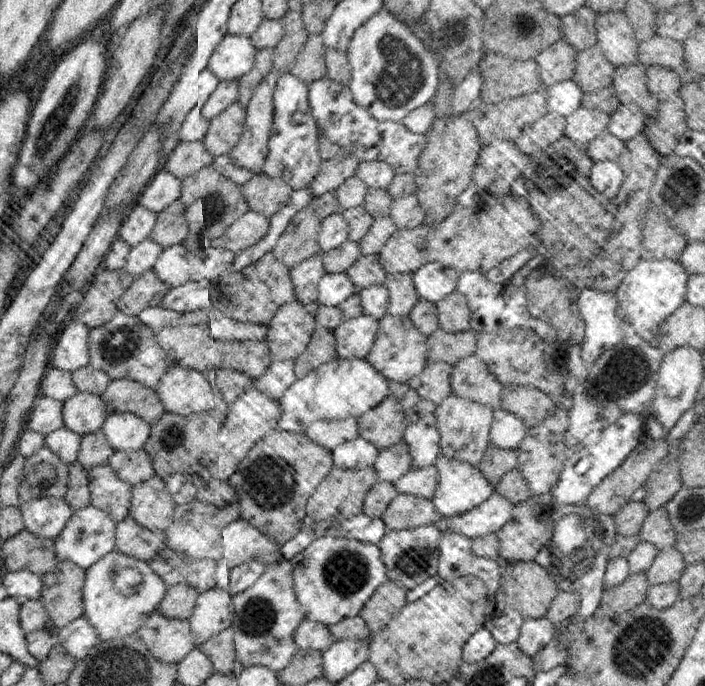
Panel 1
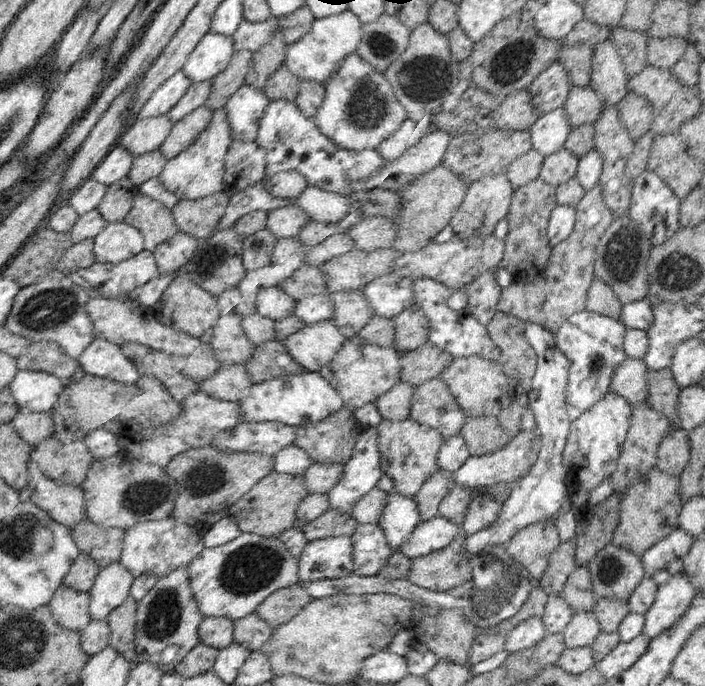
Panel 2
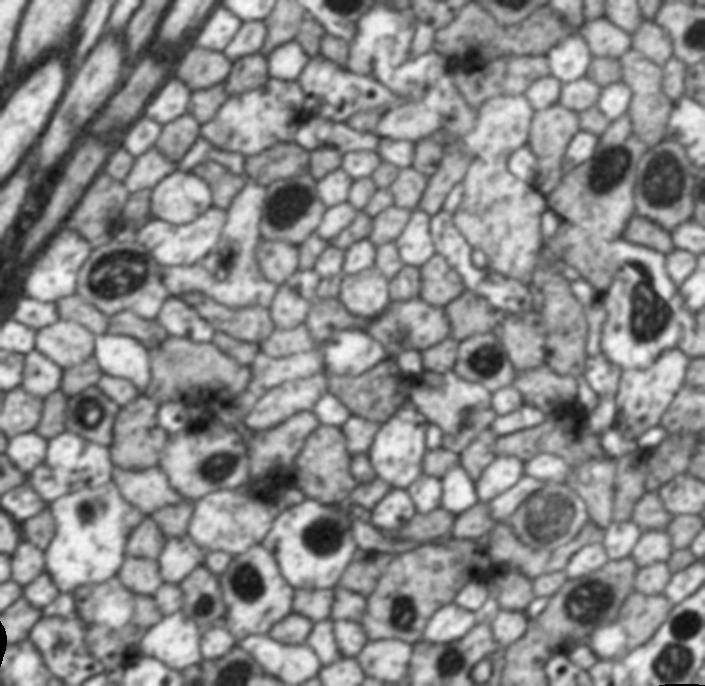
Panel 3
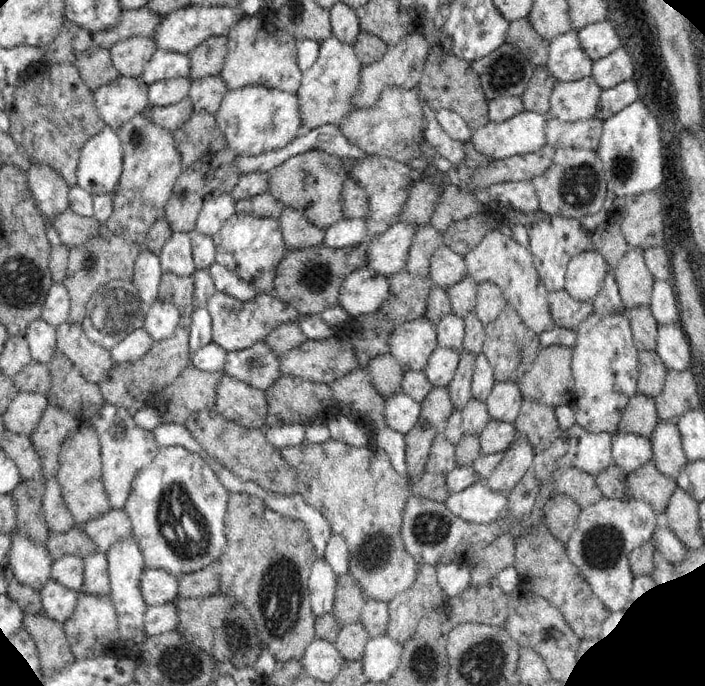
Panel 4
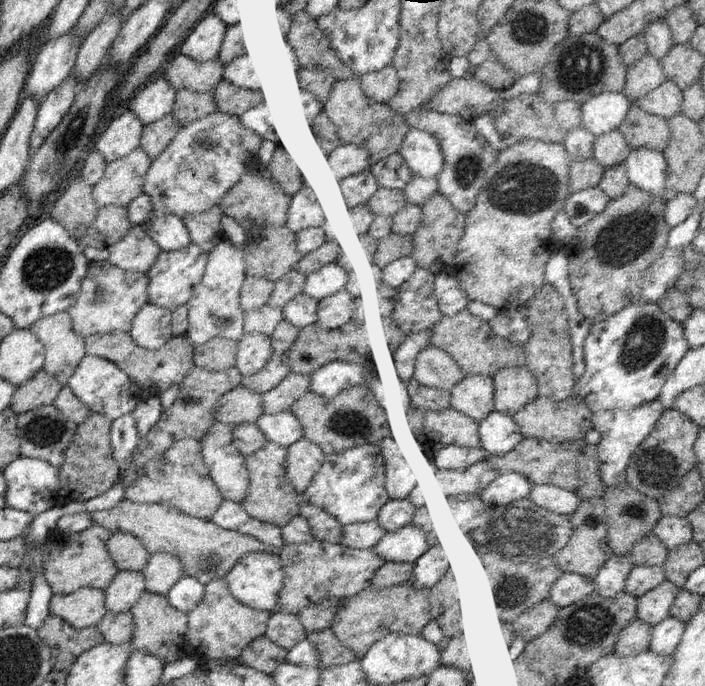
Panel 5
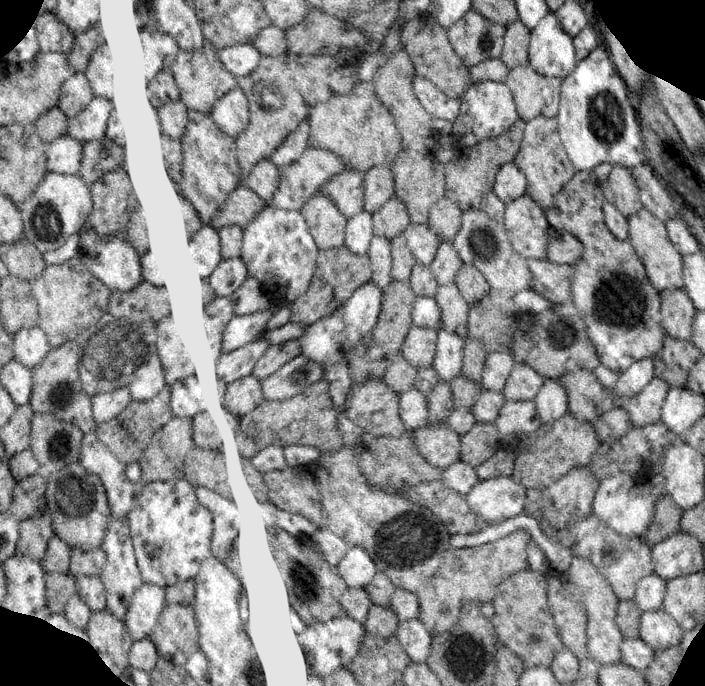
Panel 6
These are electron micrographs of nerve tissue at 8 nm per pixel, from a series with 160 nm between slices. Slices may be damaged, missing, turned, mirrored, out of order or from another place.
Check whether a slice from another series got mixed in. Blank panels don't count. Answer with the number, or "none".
none

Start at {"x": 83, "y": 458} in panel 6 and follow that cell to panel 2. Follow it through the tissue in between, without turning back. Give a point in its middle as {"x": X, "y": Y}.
{"x": 594, "y": 441}

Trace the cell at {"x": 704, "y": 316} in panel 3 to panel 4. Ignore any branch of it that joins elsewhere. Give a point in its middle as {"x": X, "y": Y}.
{"x": 74, "y": 541}

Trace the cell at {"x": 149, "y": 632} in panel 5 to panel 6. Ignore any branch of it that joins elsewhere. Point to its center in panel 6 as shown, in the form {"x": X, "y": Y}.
{"x": 221, "y": 24}

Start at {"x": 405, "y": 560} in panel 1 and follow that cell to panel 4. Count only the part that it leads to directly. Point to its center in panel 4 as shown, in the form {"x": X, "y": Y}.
{"x": 216, "y": 211}

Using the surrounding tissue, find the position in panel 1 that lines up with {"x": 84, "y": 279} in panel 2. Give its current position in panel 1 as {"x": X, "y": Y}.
{"x": 152, "y": 311}

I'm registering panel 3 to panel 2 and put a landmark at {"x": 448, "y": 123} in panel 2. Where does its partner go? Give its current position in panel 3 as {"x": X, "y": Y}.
{"x": 449, "y": 43}

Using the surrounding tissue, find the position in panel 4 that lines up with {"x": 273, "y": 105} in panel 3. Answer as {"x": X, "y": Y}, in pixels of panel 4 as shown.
{"x": 602, "y": 408}

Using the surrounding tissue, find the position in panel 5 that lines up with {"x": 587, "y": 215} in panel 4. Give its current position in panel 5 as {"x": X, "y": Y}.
{"x": 111, "y": 263}

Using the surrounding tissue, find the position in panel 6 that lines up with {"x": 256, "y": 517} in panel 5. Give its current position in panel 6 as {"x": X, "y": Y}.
{"x": 293, "y": 161}

